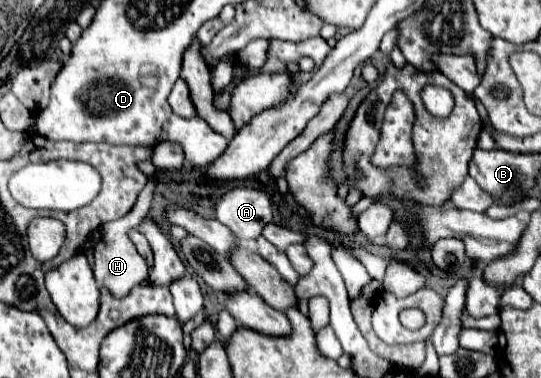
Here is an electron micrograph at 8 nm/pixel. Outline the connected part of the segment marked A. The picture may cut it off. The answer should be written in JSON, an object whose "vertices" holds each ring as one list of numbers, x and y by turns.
{"vertices":[[235,187,235,189,229,189,217,203,217,221,221,221,223,225,227,225,235,237,241,241,241,243,247,243,247,241,255,241,263,227,267,223,271,223,271,201,269,197,259,191,259,189,247,189,247,187]]}

